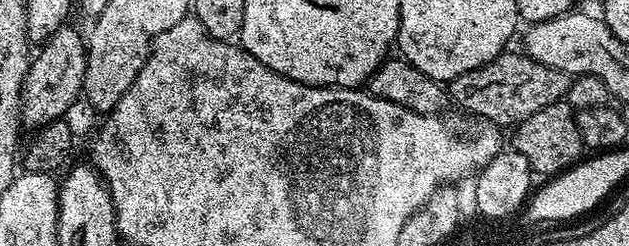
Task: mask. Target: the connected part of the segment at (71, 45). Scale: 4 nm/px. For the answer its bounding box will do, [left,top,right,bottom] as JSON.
[20,27,86,130]

